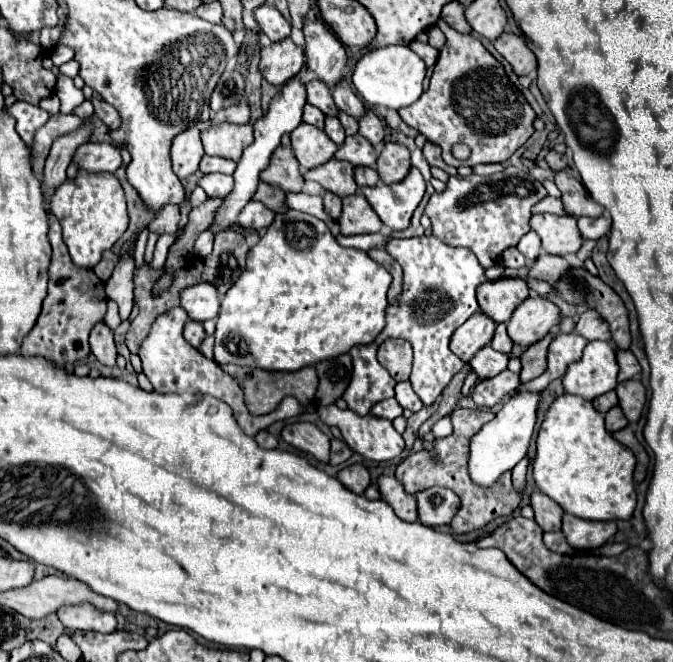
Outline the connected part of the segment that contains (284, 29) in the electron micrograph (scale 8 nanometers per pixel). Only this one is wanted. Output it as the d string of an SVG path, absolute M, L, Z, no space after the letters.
M262 4L262 6L258 6L258 8L252 12L252 16L254 16L254 20L258 22L260 30L262 30L272 42L284 40L284 38L290 34L290 24L288 24L288 20L286 20L274 6Z

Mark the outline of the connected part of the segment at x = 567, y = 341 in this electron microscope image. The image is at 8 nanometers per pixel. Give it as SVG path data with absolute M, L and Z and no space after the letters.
M556 334L548 346L548 368L542 376L536 380L522 384L516 392L540 392L552 382L554 378L562 378L566 372L566 366L570 362L576 362L582 358L582 350L588 344L580 334Z

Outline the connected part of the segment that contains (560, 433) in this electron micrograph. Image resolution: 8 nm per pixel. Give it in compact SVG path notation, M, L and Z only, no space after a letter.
M562 394L546 410L536 438L536 458L532 460L532 474L538 490L558 502L564 512L584 520L628 520L636 508L636 492L632 480L634 464L634 454L606 432L604 416L592 408L592 402L582 400L574 394Z

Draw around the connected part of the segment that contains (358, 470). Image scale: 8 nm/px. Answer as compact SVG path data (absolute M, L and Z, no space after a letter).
M354 464L354 466L348 466L344 470L340 470L336 474L336 478L348 488L352 490L354 494L362 494L366 490L366 486L370 484L370 474L368 470L362 466L362 464Z

